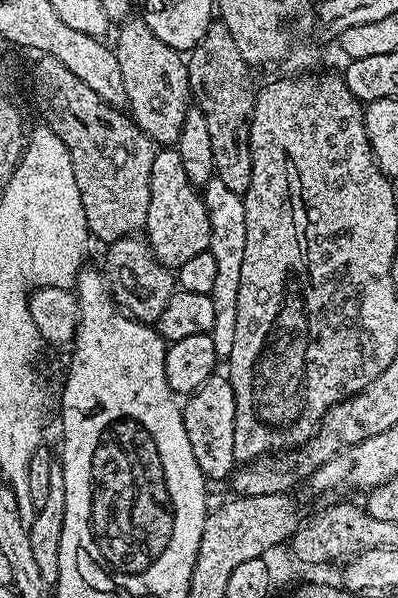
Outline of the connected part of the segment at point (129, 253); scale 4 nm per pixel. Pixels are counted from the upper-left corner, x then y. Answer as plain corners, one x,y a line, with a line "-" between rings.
133,236
107,243
102,273
108,281
112,299
124,313
139,322
154,324
166,308
170,296
178,289
178,278
154,256
143,237

